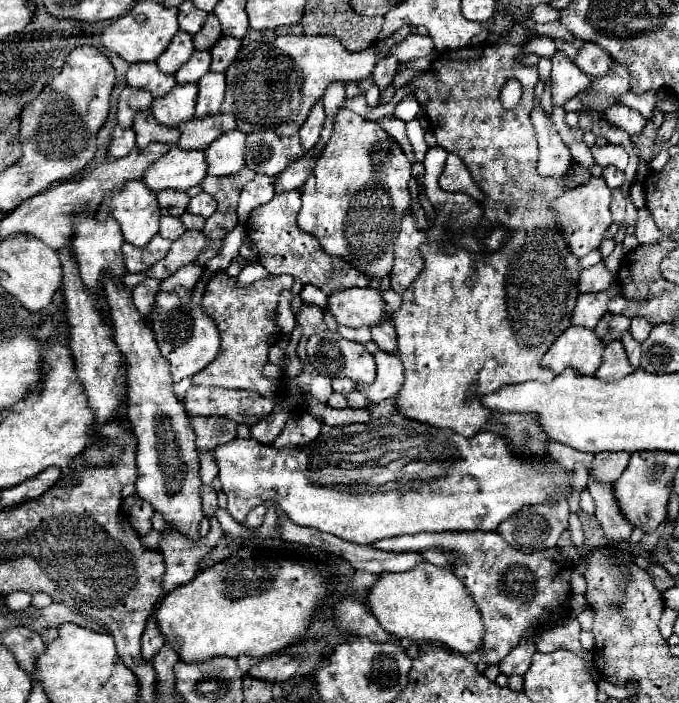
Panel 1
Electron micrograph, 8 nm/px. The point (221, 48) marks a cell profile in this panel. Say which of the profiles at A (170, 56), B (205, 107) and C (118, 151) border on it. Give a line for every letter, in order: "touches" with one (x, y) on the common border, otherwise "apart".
A: apart
B: touches (217, 71)
C: apart

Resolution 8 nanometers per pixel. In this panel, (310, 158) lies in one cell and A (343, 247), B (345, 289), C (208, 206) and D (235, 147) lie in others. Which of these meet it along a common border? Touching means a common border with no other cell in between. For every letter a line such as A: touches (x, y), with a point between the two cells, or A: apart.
A: touches (310, 174)
B: touches (288, 190)
C: apart
D: apart

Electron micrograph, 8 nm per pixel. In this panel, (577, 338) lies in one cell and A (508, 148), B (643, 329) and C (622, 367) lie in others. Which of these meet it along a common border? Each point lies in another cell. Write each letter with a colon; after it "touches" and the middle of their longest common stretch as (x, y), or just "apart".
A: touches (548, 349)
B: apart
C: touches (602, 359)

